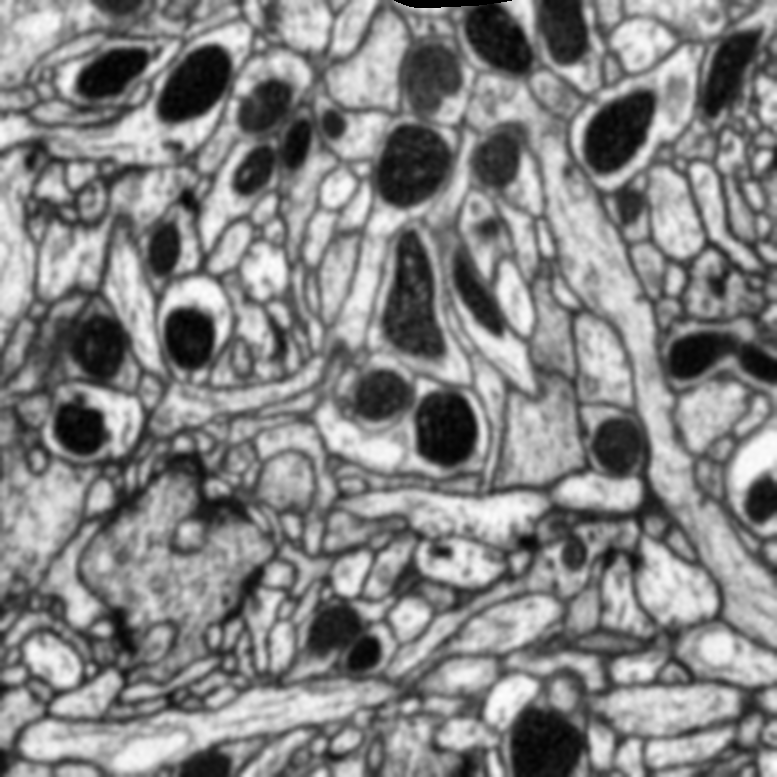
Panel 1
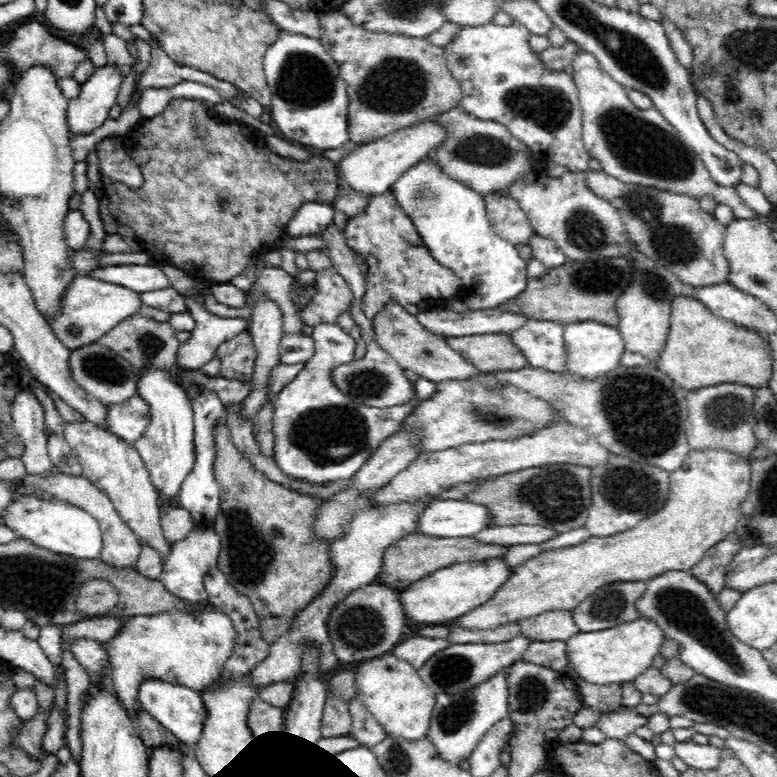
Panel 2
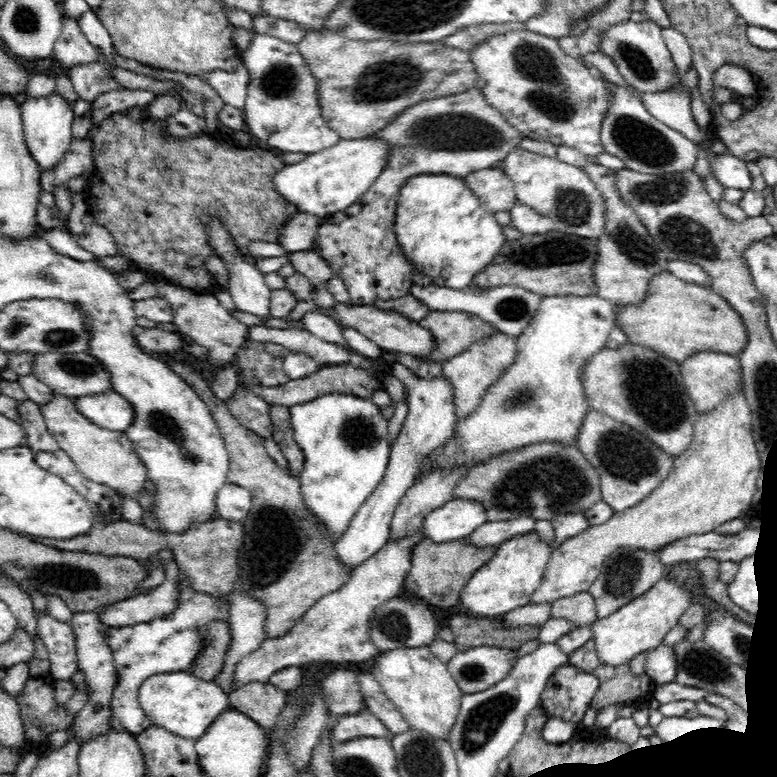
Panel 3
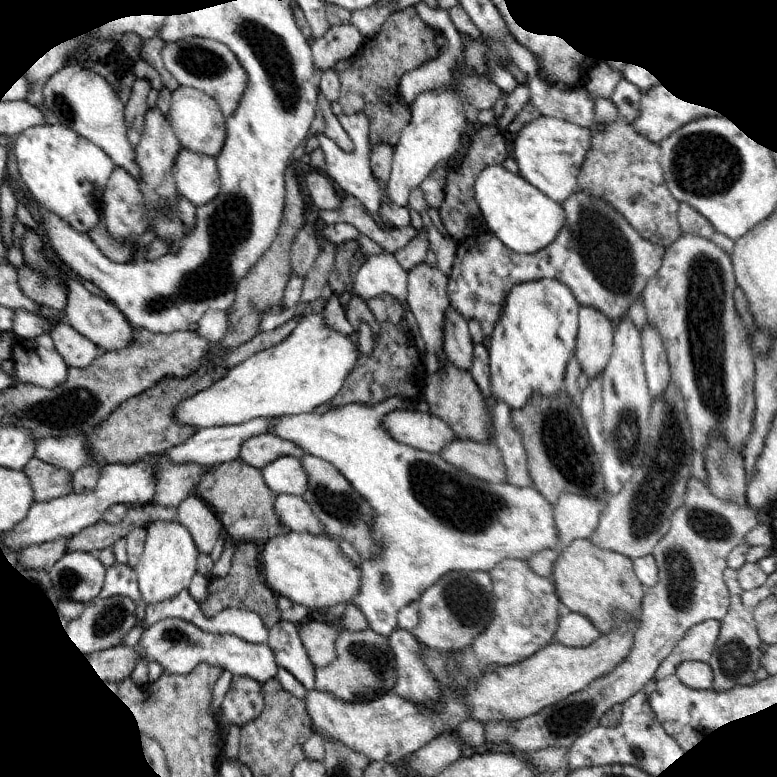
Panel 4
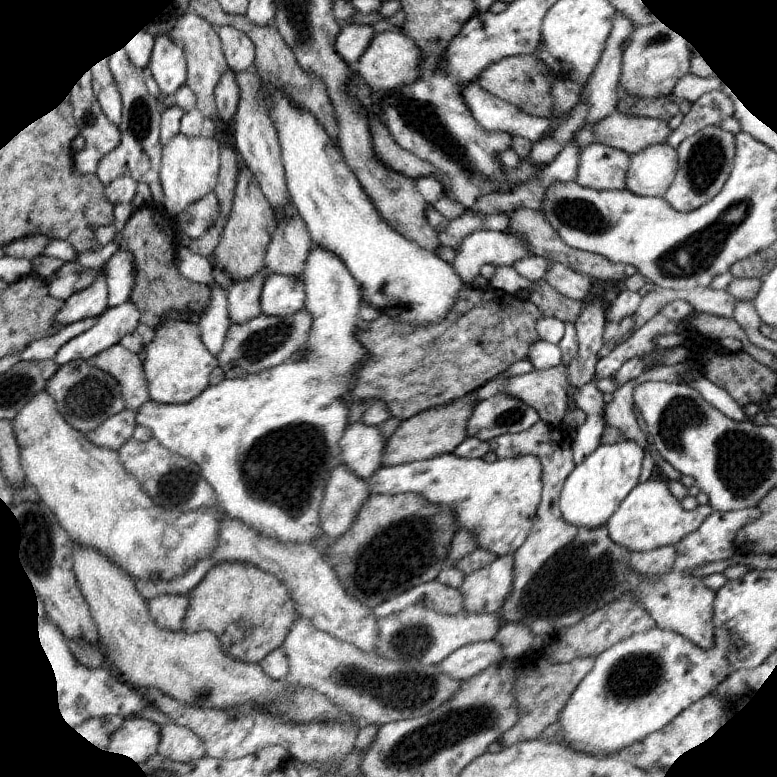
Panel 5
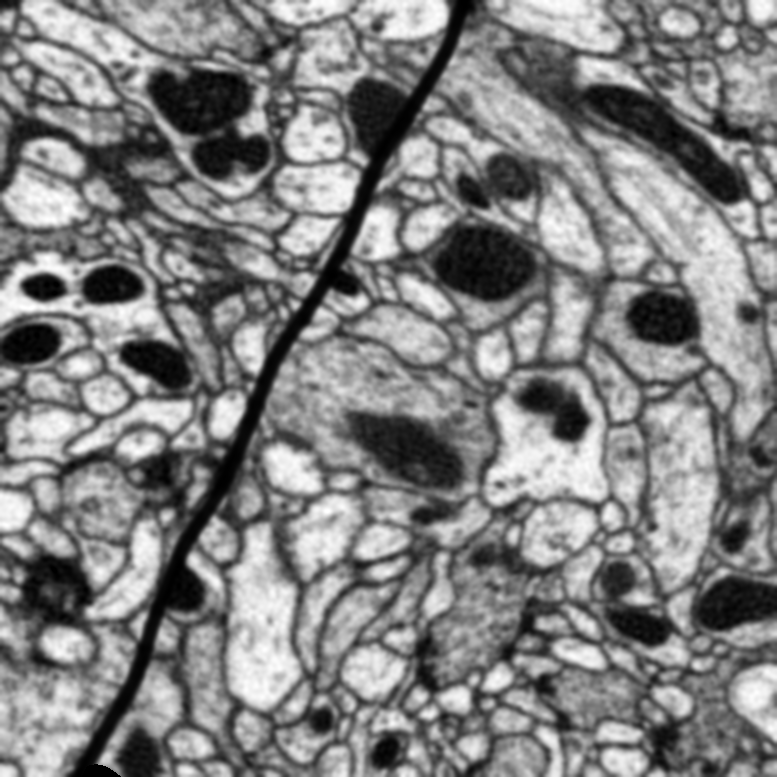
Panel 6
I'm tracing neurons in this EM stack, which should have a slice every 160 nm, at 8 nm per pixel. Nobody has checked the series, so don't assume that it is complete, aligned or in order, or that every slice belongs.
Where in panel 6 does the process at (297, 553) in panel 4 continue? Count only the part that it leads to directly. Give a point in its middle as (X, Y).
(554, 532)

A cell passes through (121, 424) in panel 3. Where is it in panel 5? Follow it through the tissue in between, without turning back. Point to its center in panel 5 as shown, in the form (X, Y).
(598, 166)

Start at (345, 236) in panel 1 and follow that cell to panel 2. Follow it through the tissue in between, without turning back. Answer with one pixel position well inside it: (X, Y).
(497, 353)

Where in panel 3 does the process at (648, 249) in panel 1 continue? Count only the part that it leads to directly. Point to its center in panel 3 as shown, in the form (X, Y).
(580, 608)

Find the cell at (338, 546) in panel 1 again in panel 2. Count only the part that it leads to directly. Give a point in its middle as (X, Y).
(238, 361)

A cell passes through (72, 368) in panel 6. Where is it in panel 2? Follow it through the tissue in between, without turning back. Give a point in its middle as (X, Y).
(102, 373)

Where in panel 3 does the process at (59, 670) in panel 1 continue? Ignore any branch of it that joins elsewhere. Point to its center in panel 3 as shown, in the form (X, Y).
(48, 124)

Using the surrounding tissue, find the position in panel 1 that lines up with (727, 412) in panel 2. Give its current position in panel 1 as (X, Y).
(428, 80)

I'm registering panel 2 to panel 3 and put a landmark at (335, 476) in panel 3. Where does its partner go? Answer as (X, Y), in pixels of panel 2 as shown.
(295, 472)

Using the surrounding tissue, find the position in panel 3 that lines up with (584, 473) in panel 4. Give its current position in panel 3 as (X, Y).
(553, 250)

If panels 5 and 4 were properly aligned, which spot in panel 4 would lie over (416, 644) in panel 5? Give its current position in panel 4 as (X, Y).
(631, 406)

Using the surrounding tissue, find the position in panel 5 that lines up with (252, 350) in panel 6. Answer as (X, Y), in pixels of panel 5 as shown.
(558, 290)

